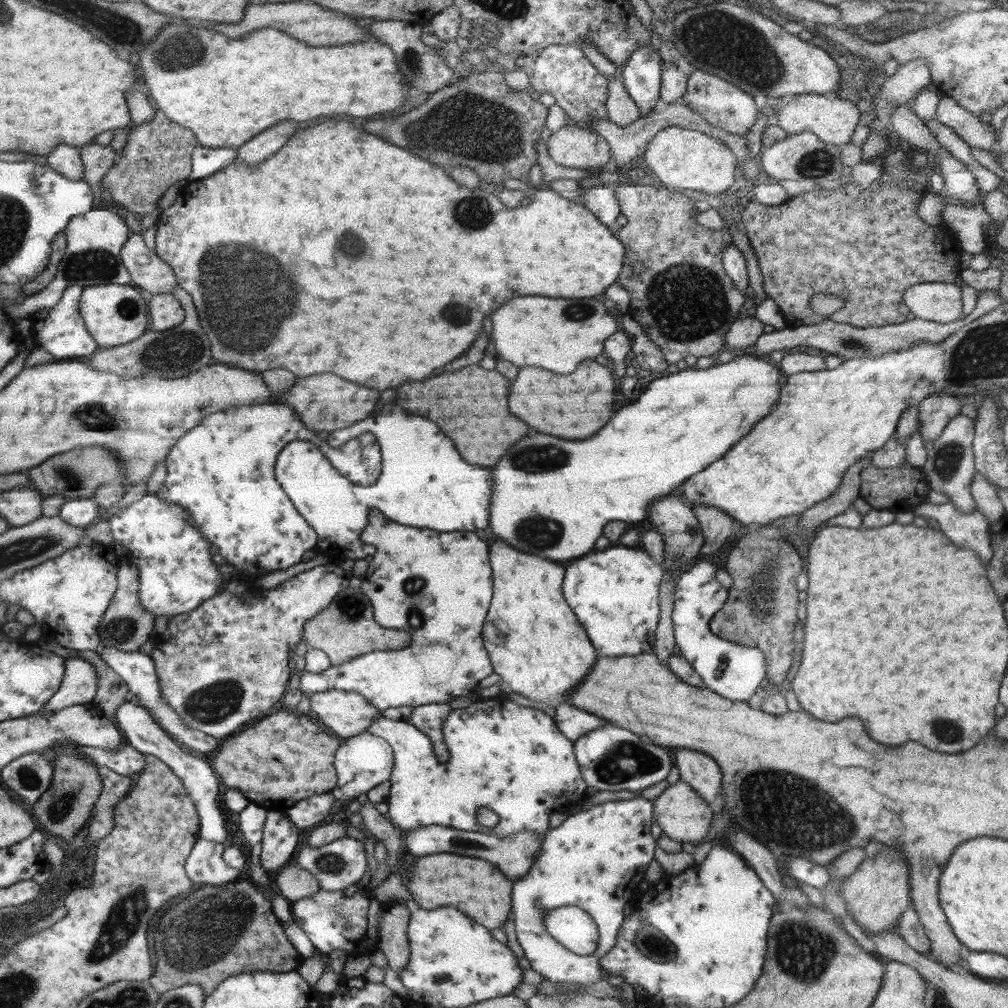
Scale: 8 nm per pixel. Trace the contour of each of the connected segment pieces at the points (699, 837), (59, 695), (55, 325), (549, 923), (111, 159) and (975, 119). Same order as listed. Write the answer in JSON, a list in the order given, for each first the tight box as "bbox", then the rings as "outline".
[{"bbox":[653,781,715,843],"outline":[[[679,781],[667,786],[655,799],[656,801],[653,801],[653,818],[668,838],[681,843],[702,843],[706,840],[715,819],[715,813],[708,808],[705,800],[688,783]]]},{"bbox":[41,655,97,713],"outline":[[[86,655],[65,659],[65,673],[56,694],[41,708],[41,713],[53,713],[73,704],[92,702],[96,696],[97,678],[93,664]]]},{"bbox":[29,285,99,359],"outline":[[[77,285],[66,288],[60,301],[54,307],[40,308],[34,314],[31,314],[29,318],[33,324],[32,342],[35,343],[35,346],[44,348],[55,359],[87,359],[92,356],[92,352],[98,350],[99,344],[92,339],[79,311],[83,290],[82,287]]]},{"bbox":[543,905,599,956],"outline":[[[566,905],[543,910],[546,931],[574,954],[588,956],[597,947],[599,928],[580,907]]]},{"bbox":[80,142,118,197],"outline":[[[95,142],[80,147],[80,150],[84,165],[83,180],[91,186],[94,194],[98,197],[102,192],[101,180],[116,164],[118,152],[110,145],[98,145]]]},{"bbox":[936,96,997,152],"outline":[[[942,96],[939,100],[936,119],[949,126],[969,146],[986,149],[993,152],[997,138],[994,127],[983,123],[978,116],[962,108],[954,98]]]}]

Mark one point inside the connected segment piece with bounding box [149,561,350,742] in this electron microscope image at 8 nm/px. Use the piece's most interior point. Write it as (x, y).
(220, 665)

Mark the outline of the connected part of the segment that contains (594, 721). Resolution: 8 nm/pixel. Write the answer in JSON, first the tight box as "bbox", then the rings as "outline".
{"bbox":[553,703,609,743],"outline":[[[568,703],[556,706],[556,715],[553,719],[560,732],[572,743],[587,732],[609,724],[603,718],[584,712]]]}

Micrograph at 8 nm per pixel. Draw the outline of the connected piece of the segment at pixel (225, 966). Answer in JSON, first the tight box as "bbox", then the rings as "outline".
{"bbox":[147,878,303,996],"outline":[[[240,878],[236,882],[228,882],[220,886],[204,884],[204,888],[192,892],[182,902],[172,904],[156,922],[154,932],[156,932],[154,936],[156,966],[147,981],[160,995],[171,988],[185,984],[199,984],[205,996],[208,996],[228,976],[240,972],[296,971],[303,960],[296,948],[288,941],[281,921],[274,915],[271,900],[266,898],[264,892],[254,882],[240,880]]]}

